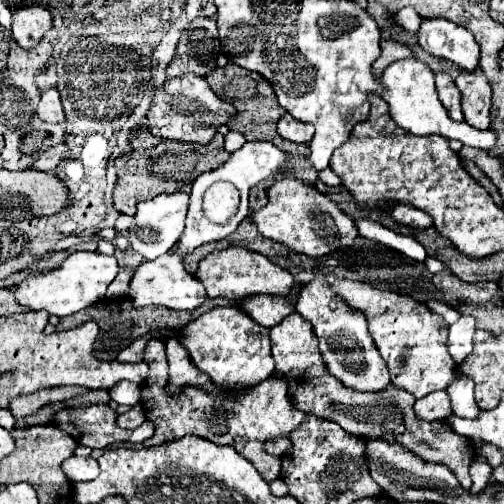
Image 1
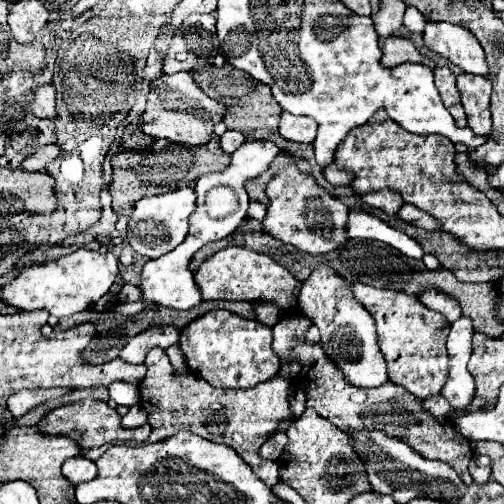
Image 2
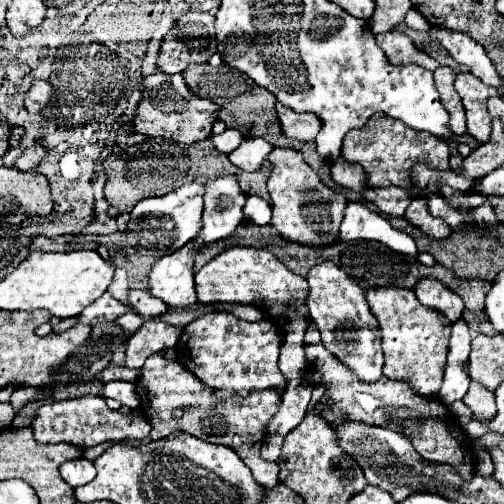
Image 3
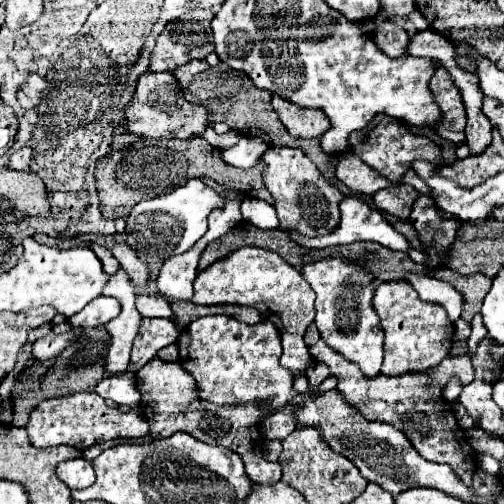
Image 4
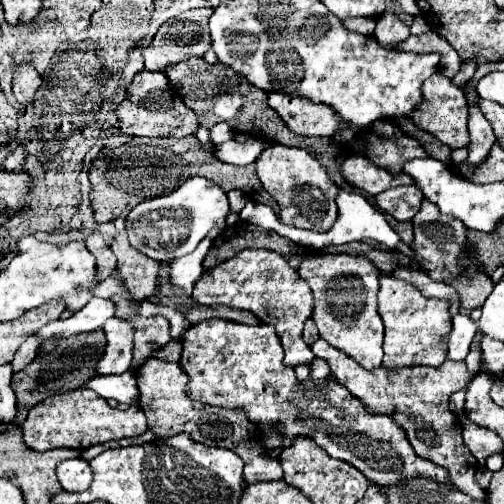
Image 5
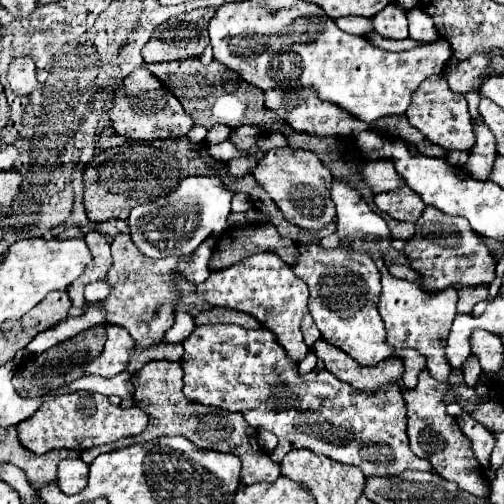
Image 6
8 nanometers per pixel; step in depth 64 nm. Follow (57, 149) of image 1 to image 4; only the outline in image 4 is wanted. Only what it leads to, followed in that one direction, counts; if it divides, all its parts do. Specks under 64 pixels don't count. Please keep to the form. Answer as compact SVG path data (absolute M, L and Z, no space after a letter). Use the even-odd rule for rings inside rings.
M20 148L20 150L16 150L16 152L10 156L8 168L14 168L14 170L28 170L30 158L32 158L32 150L30 150L30 148Z

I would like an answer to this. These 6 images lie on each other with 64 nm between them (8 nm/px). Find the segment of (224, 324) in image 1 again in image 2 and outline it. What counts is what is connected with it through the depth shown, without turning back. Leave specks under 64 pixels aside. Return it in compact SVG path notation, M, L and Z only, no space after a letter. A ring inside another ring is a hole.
M212 310L180 332L180 350L186 366L202 380L218 388L252 388L278 376L280 358L272 350L272 328L246 320L228 310Z

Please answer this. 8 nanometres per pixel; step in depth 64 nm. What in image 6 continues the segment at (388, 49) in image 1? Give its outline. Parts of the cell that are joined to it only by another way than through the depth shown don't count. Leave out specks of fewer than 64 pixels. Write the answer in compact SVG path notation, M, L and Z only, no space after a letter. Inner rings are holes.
M388 4L378 16L370 18L372 28L390 40L404 40L408 38L408 22L406 12L394 4Z

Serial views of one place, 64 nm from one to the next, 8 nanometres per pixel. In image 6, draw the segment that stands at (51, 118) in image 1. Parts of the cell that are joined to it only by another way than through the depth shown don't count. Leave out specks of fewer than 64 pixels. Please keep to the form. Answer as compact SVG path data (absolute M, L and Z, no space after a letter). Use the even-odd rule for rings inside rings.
M30 56L16 58L8 68L8 82L16 96L28 96L36 88L36 66Z

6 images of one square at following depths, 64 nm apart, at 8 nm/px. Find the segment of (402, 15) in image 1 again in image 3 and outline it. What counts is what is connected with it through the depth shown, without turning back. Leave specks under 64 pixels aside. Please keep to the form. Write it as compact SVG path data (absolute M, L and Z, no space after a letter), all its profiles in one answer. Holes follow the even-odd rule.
M414 7L408 10L405 16L405 22L408 25L408 27L417 31L427 32L430 29L430 23Z

